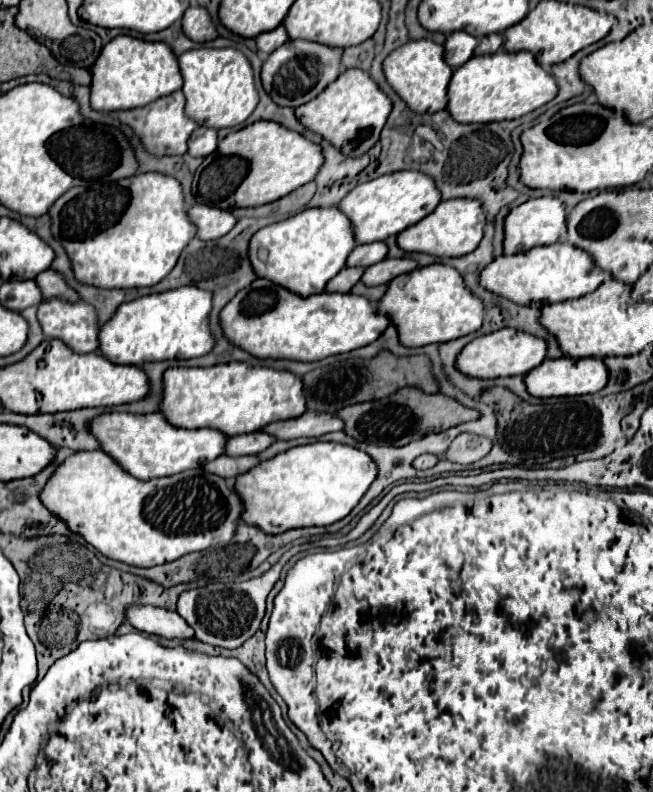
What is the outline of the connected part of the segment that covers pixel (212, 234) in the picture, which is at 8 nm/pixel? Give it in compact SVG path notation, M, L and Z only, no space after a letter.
M192 206L186 210L190 222L196 226L196 238L200 240L214 240L224 236L236 224L236 218L228 210L210 208L210 206Z

